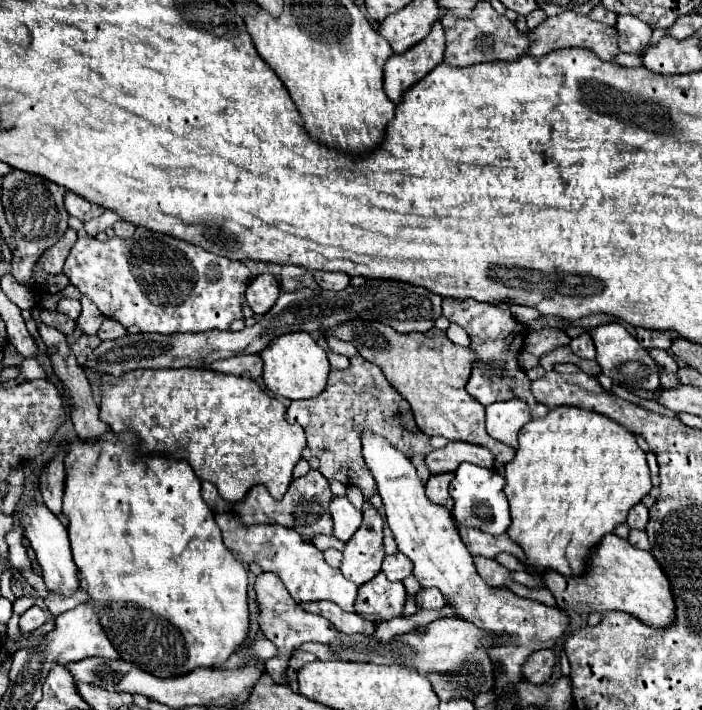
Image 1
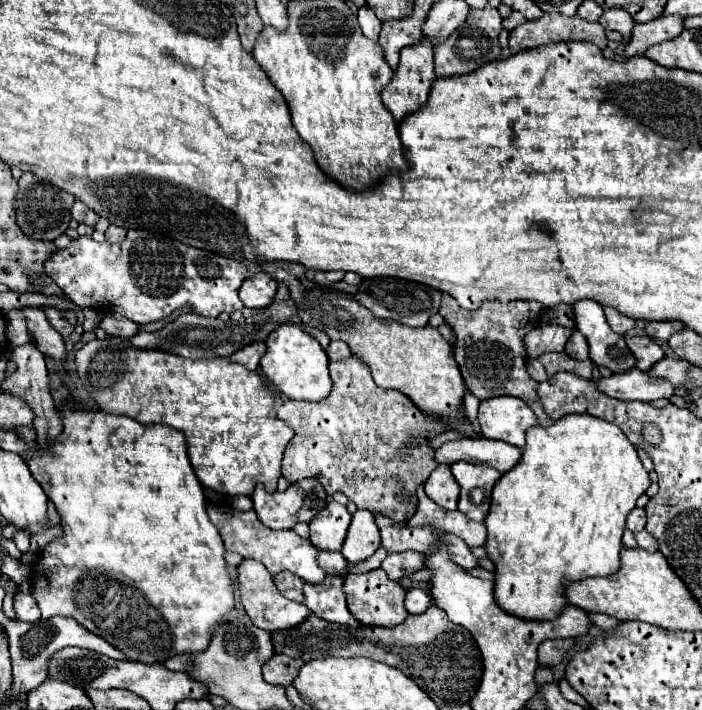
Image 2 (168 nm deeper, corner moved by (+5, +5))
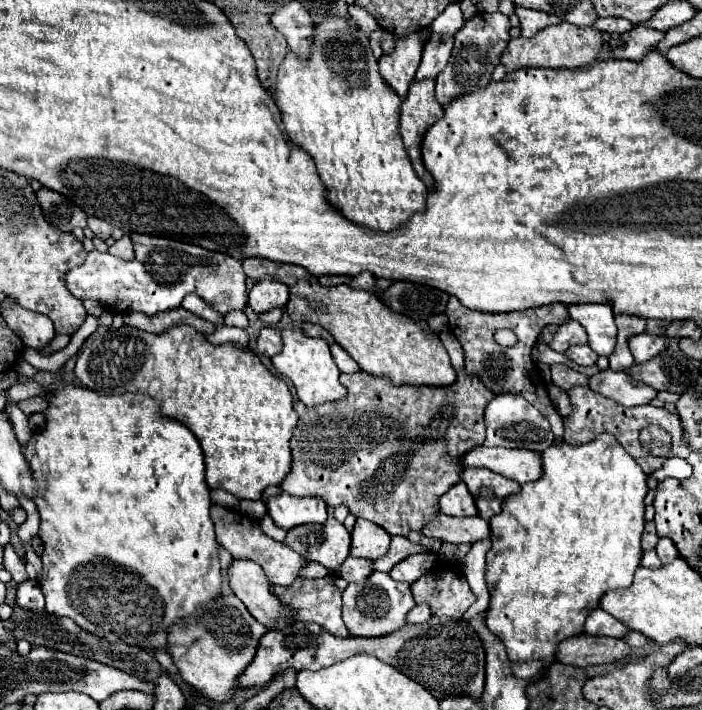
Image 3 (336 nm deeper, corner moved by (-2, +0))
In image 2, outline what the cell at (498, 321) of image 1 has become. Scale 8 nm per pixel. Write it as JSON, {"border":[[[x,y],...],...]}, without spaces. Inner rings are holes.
{"border":[[[443,293],[439,314],[445,318],[449,326],[453,326],[457,340],[455,340],[455,358],[463,380],[473,396],[479,400],[487,400],[493,396],[517,396],[525,400],[539,418],[539,426],[549,426],[551,418],[541,408],[537,398],[537,382],[529,378],[525,372],[525,346],[523,338],[529,330],[539,324],[543,306],[539,302],[481,302],[477,310],[463,310],[453,296]]]}

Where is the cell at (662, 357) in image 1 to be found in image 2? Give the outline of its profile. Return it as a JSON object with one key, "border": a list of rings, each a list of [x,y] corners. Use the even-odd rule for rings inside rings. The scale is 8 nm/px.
{"border":[[[625,336],[625,342],[637,358],[637,368],[643,370],[643,372],[651,370],[651,366],[655,366],[665,356],[661,346],[647,336],[635,336],[635,338]]]}

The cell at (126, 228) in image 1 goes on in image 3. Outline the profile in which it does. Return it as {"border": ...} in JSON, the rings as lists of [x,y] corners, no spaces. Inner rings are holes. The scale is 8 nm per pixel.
{"border":[[[124,235],[122,239],[118,239],[110,249],[108,253],[116,255],[116,257],[122,257],[122,259],[134,259],[134,249],[132,249],[132,241],[128,235]]]}

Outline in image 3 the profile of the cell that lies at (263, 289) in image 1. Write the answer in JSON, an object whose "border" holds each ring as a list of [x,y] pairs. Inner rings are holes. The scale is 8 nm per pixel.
{"border":[[[258,281],[248,293],[248,303],[256,313],[284,307],[288,303],[288,287],[280,281]]]}

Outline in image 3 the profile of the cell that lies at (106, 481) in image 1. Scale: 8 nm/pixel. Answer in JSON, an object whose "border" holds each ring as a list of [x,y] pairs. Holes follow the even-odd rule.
{"border":[[[56,381],[50,385],[50,393],[46,395],[46,399],[48,399],[48,409],[44,411],[44,417],[48,419],[48,423],[44,425],[44,431],[36,431],[26,445],[26,457],[30,461],[32,475],[38,485],[34,503],[42,519],[40,539],[44,541],[44,551],[40,555],[42,559],[40,587],[46,597],[46,611],[58,617],[70,617],[88,633],[112,643],[126,641],[128,645],[138,645],[142,649],[148,649],[150,653],[156,649],[166,649],[166,635],[168,635],[166,629],[170,629],[172,623],[190,617],[198,605],[216,599],[220,595],[220,585],[222,585],[218,543],[208,513],[210,487],[204,481],[202,447],[198,445],[198,439],[190,433],[190,429],[186,429],[176,419],[168,419],[160,411],[158,401],[144,393],[124,393],[124,395],[106,397],[80,385],[72,385],[72,383],[62,385]]]}

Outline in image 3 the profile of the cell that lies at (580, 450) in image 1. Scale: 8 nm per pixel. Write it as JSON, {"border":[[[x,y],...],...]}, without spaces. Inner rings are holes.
{"border":[[[600,435],[592,443],[580,445],[580,447],[570,447],[568,443],[564,445],[552,445],[542,453],[542,463],[544,463],[544,477],[534,483],[524,483],[522,491],[518,495],[512,495],[504,505],[502,513],[490,519],[490,537],[492,537],[492,549],[486,555],[486,585],[490,591],[490,605],[486,611],[486,627],[500,639],[504,639],[504,647],[508,653],[508,659],[512,663],[512,675],[522,677],[524,681],[534,683],[548,671],[548,667],[556,661],[556,649],[558,643],[580,635],[584,631],[584,621],[588,615],[600,607],[600,599],[606,591],[610,589],[626,589],[632,585],[634,571],[640,567],[642,559],[642,531],[644,531],[644,497],[648,493],[646,485],[646,475],[640,469],[640,465],[624,451],[624,447],[612,437],[612,435]]]}

